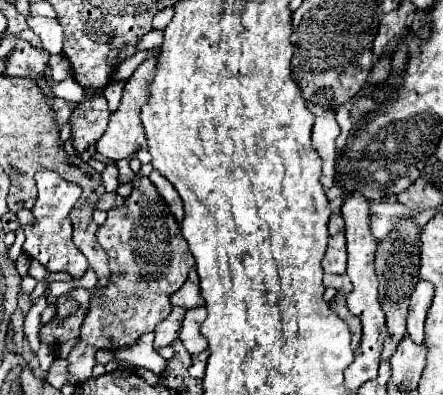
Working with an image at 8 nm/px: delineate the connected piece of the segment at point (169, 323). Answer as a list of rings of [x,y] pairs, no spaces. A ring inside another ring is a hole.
[[[173,307],[173,311],[169,313],[169,317],[161,323],[157,323],[155,327],[155,349],[161,349],[161,347],[167,347],[171,345],[177,337],[179,337],[179,327],[181,327],[181,321],[183,321],[183,309],[181,307]]]

